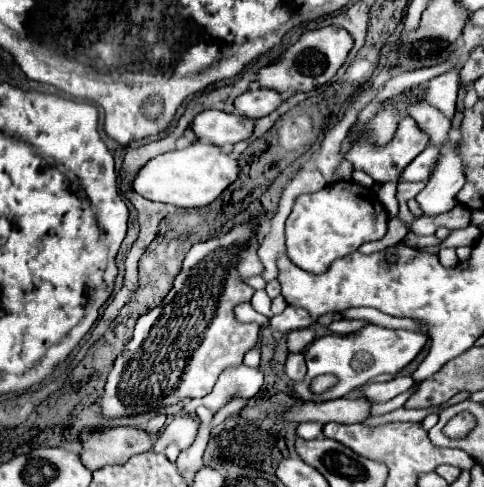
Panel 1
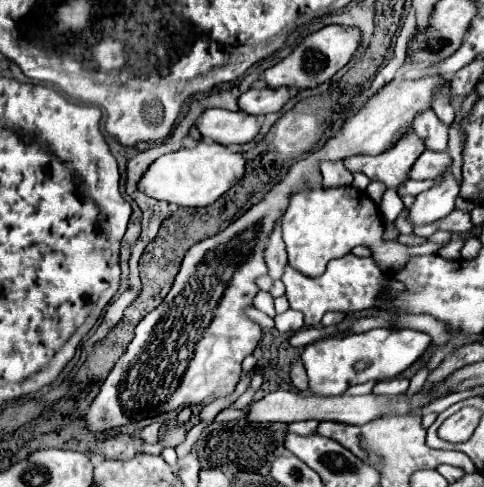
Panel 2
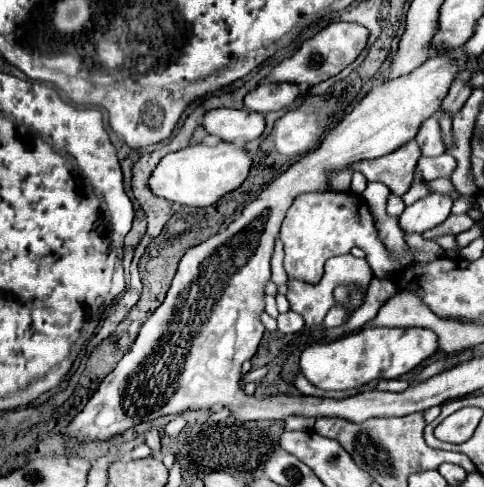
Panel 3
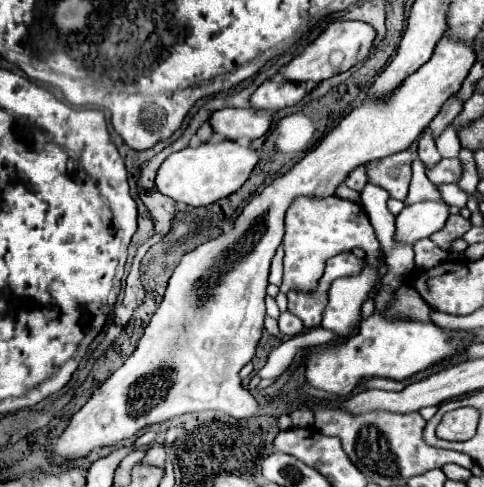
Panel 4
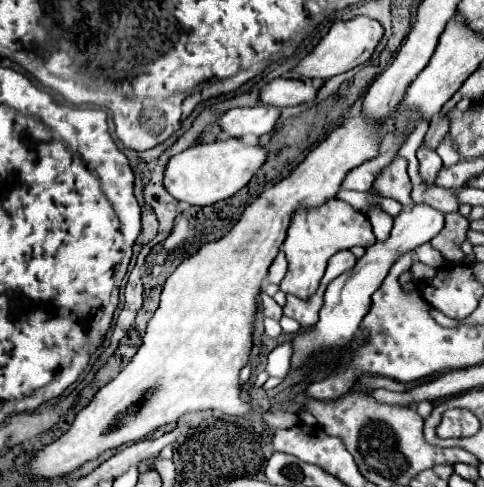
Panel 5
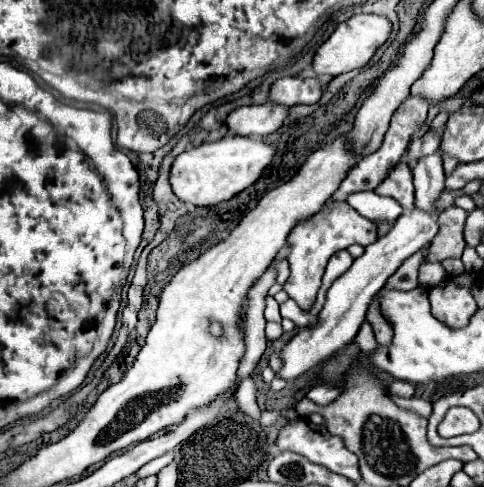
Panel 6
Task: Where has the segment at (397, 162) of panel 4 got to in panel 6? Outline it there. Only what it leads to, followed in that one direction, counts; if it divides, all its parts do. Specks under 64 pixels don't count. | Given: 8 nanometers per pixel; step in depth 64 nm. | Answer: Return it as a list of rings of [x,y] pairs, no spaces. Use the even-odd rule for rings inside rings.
[[[400,162],[390,174],[388,178],[374,190],[380,196],[388,196],[394,198],[398,204],[402,204],[402,208],[406,212],[414,210],[414,186],[412,186],[412,170]]]

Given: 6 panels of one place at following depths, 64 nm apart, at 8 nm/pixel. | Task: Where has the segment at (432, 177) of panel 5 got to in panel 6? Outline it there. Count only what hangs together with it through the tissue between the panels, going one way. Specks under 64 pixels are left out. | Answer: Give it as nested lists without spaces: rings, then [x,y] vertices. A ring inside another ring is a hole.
[[[430,154],[422,158],[414,166],[414,188],[416,188],[416,208],[424,212],[438,212],[436,200],[444,192],[444,170],[442,170],[442,158],[438,154]]]

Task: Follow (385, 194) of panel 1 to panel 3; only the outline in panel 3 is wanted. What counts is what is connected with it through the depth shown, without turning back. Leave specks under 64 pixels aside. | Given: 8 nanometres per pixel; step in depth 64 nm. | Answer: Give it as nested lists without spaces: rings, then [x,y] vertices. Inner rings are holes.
[[[394,194],[388,196],[388,214],[390,214],[390,216],[396,216],[396,218],[398,218],[404,208],[406,208],[406,206],[404,206],[404,202],[402,202],[400,196],[394,196]]]

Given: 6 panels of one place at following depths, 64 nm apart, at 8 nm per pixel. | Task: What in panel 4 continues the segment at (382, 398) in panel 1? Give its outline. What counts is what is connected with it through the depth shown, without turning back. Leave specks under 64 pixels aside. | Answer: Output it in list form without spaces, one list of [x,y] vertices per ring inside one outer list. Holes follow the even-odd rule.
[[[368,378],[368,380],[360,380],[360,386],[364,388],[380,388],[380,390],[404,390],[404,382],[394,382],[388,378]]]

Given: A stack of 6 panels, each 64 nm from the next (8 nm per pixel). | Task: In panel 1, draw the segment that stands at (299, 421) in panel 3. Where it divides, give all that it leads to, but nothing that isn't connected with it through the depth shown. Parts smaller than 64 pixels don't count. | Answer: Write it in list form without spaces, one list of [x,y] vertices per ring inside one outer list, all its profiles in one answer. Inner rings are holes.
[[[302,422],[296,426],[296,434],[300,438],[318,438],[322,436],[322,424],[318,422]]]

